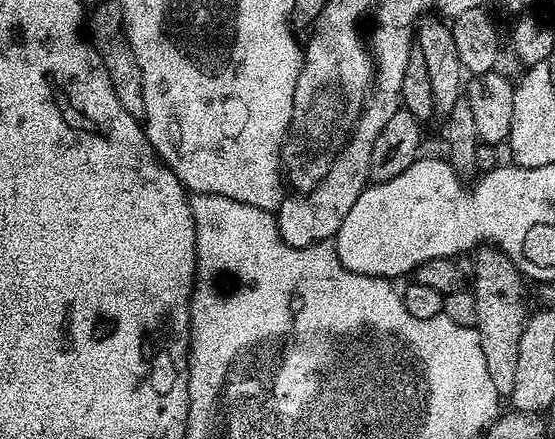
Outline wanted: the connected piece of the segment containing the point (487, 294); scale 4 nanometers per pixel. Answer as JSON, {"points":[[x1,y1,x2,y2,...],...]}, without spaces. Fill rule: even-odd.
{"points":[[493,247,479,249,475,255,474,274,476,276,472,291,475,296,475,308,477,309,475,329,479,332,479,340,482,352,486,358,486,368,494,383,497,395,502,398,511,397,514,388,514,373,518,364,518,344,521,343,522,328,528,315,526,308,526,280,515,264,504,253]]}

